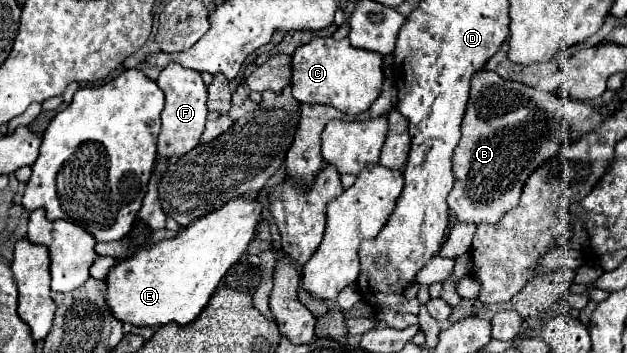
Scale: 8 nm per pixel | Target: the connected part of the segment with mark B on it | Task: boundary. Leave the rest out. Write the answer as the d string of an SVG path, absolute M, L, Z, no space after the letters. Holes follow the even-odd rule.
M478 71L472 77L470 101L462 119L462 137L452 157L456 185L448 197L450 209L462 223L496 223L518 203L522 183L526 183L526 177L538 165L554 157L562 143L596 129L604 119L606 115L598 113L590 103L572 103L570 99L506 81L492 71ZM564 119L574 123L572 133L562 129Z

